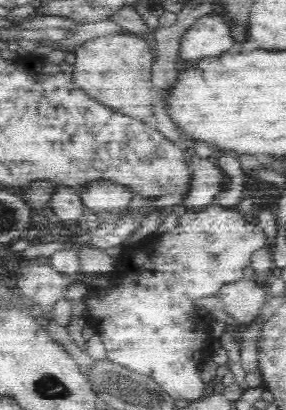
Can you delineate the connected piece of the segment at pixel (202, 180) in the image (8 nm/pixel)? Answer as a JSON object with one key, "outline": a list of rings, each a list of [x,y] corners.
{"outline":[[[194,155],[189,160],[192,172],[191,188],[184,195],[179,207],[186,212],[197,212],[212,204],[217,195],[223,192],[226,175],[214,159],[200,159]]]}

